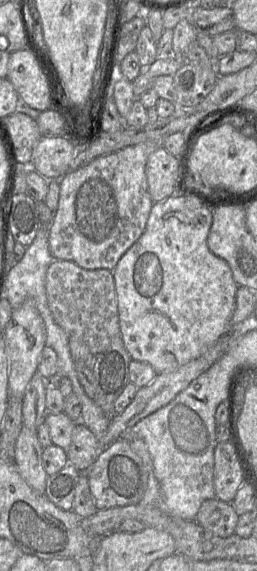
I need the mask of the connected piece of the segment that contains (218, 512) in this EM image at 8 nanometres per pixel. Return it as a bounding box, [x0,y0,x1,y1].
[195,498,238,538]

